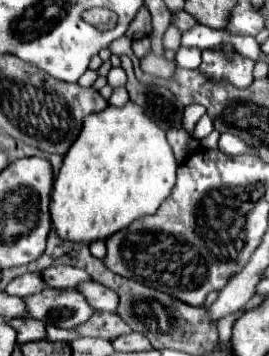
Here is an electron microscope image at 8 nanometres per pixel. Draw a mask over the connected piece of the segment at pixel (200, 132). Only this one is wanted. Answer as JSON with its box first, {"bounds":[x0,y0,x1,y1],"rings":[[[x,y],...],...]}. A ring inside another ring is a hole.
{"bounds":[192,114,214,140],"rings":[[[204,114],[200,120],[198,120],[198,124],[196,124],[196,128],[194,128],[194,132],[192,132],[192,138],[194,140],[202,140],[202,138],[206,138],[210,132],[214,130],[214,126],[212,126],[212,120]]]}

